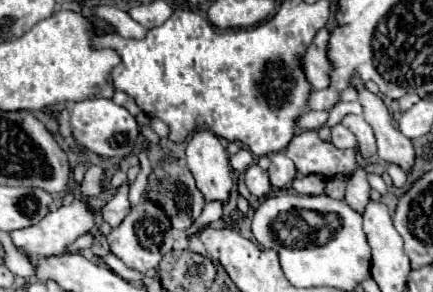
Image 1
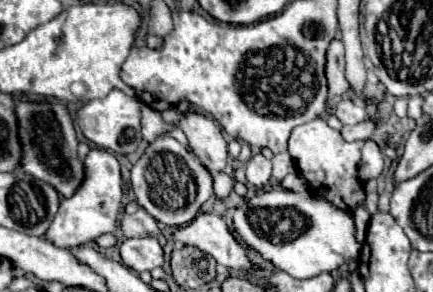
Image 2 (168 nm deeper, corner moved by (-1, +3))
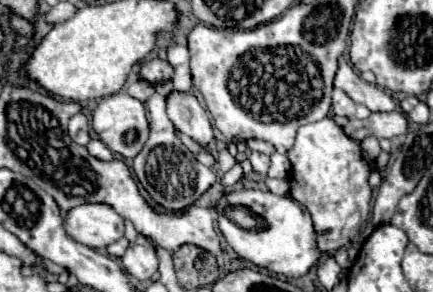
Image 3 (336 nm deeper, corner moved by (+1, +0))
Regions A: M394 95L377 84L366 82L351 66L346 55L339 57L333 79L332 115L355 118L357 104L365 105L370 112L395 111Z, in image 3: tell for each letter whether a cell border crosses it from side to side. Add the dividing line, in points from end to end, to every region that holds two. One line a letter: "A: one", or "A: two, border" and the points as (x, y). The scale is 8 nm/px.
A: two, border (333, 88), (341, 89), (356, 104)

